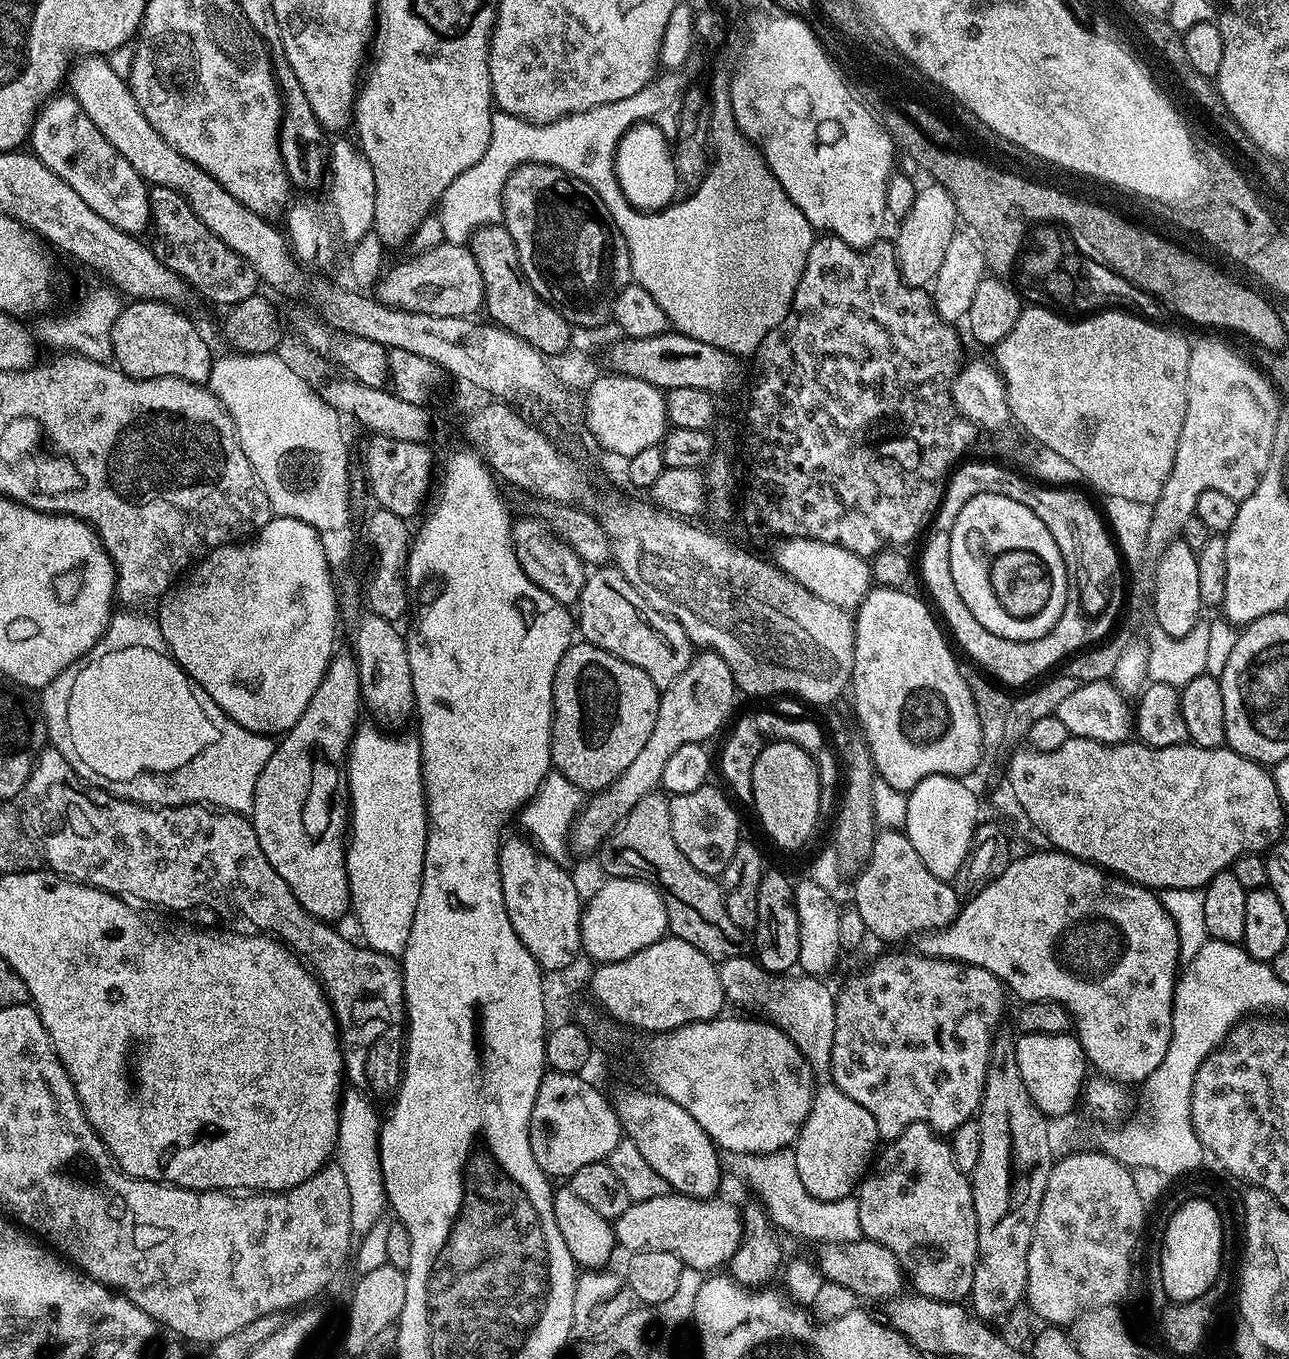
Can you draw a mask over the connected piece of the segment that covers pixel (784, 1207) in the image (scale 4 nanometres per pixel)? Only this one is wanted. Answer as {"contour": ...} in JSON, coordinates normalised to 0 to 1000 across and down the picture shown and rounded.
{"contour":[[[570,848],[565,851],[563,859],[574,868],[578,868],[587,877],[589,885],[593,887],[600,901],[611,907],[624,907],[627,912],[661,915],[670,909],[666,899],[666,884],[660,879],[652,883],[638,884],[630,881],[622,871],[615,851],[604,848]]]}

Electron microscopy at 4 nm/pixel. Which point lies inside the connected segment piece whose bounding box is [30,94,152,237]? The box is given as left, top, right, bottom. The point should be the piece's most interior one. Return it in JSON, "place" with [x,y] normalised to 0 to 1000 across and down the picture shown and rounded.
{"place":[49,101]}

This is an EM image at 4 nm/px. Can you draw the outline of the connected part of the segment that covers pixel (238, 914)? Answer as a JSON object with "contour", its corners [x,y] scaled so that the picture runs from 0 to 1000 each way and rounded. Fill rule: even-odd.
{"contour":[[[37,549],[34,553],[30,554],[29,558],[27,560],[25,572],[20,575],[17,584],[17,589],[19,589],[19,597],[17,597],[17,603],[23,610],[26,616],[29,619],[29,623],[33,628],[33,632],[37,632],[36,638],[43,642],[44,645],[49,645],[54,648],[64,649],[71,652],[71,653],[78,653],[80,656],[85,656],[88,659],[99,661],[102,664],[108,664],[112,667],[118,667],[115,665],[122,665],[124,668],[134,668],[135,670],[140,671],[142,668],[152,668],[154,665],[159,665],[164,671],[168,671],[171,674],[175,674],[177,677],[187,677],[189,680],[193,680],[193,684],[198,684],[202,687],[210,687],[212,689],[216,690],[220,694],[223,695],[230,703],[237,707],[238,712],[241,713],[248,726],[251,727],[254,738],[258,740],[258,745],[261,748],[262,754],[262,762],[267,775],[267,787],[269,794],[275,801],[285,802],[289,804],[301,804],[310,798],[312,791],[312,778],[315,774],[315,745],[313,744],[313,717],[311,710],[308,709],[305,704],[290,701],[285,696],[275,695],[273,692],[269,692],[264,686],[260,686],[257,679],[247,677],[239,673],[231,664],[231,661],[228,661],[228,658],[225,655],[225,652],[222,652],[222,649],[219,649],[219,646],[213,640],[213,637],[209,637],[209,634],[206,631],[206,628],[203,628],[203,623],[200,623],[200,617],[199,611],[196,610],[195,603],[190,602],[183,597],[168,597],[164,594],[157,592],[147,592],[139,595],[120,595],[112,593],[111,592],[105,592],[102,589],[94,589],[92,586],[88,586],[83,581],[77,581],[71,586],[68,584],[67,578],[62,575],[63,569],[60,567],[55,559],[45,553],[44,550]]]}

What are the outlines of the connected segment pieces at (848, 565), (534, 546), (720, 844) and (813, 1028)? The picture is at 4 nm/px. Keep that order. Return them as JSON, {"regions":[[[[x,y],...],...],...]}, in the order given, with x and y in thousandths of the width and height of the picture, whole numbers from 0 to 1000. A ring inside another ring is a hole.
{"regions":[[[[609,397],[602,406],[600,414],[611,424],[614,424],[628,437],[635,437],[638,443],[644,443],[656,449],[663,449],[678,432],[676,416],[673,411],[649,400],[639,400],[637,397]]],[[[421,382],[419,383],[403,383],[397,386],[397,404],[400,406],[402,414],[414,428],[427,440],[438,446],[444,446],[448,444],[453,433],[455,426],[454,413],[441,402],[441,398],[436,397]]],[[[547,578],[535,581],[535,584],[521,586],[520,611],[523,614],[523,620],[526,620],[526,625],[532,628],[532,634],[535,634],[538,640],[555,646],[563,640],[566,631],[569,631],[569,625],[576,620],[576,615],[574,600],[568,595],[569,589],[561,582],[559,584],[552,579]]],[[[576,703],[568,706],[561,706],[558,710],[558,723],[562,735],[568,740],[585,740],[591,743],[592,748],[597,753],[607,757],[616,767],[621,776],[628,783],[628,788],[632,791],[645,790],[645,773],[647,758],[649,757],[649,738],[645,728],[639,724],[635,719],[625,718],[623,717],[614,717],[612,718],[603,718],[593,714],[584,704]]]]}

